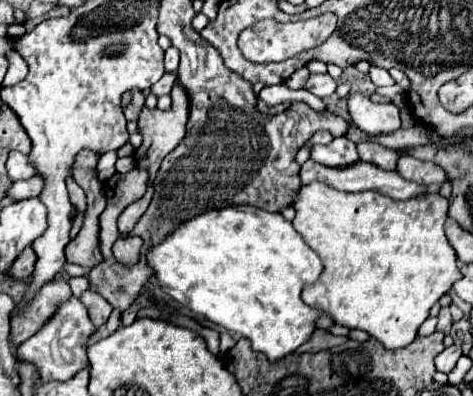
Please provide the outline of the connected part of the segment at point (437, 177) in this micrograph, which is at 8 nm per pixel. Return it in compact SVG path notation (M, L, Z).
M402 155L398 159L398 173L420 185L442 185L446 181L446 173L432 161L420 161L410 155Z

